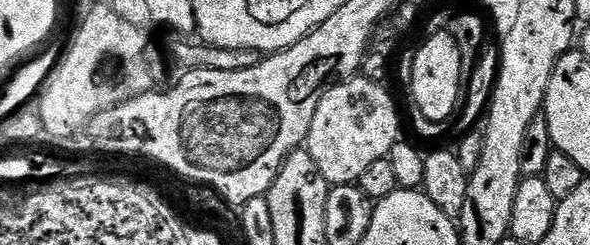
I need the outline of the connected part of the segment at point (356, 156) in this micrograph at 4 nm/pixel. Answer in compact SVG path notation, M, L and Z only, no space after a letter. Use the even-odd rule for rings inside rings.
M359 75L331 85L324 99L320 99L320 107L316 107L316 115L312 115L312 127L304 148L312 155L318 173L327 185L361 182L364 171L368 171L372 163L387 160L392 147L400 140L398 109L386 87Z

